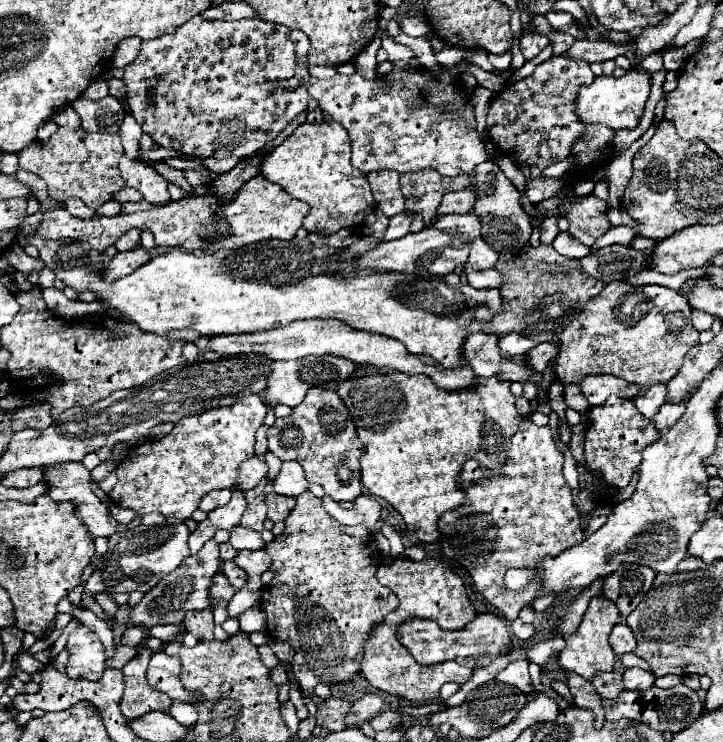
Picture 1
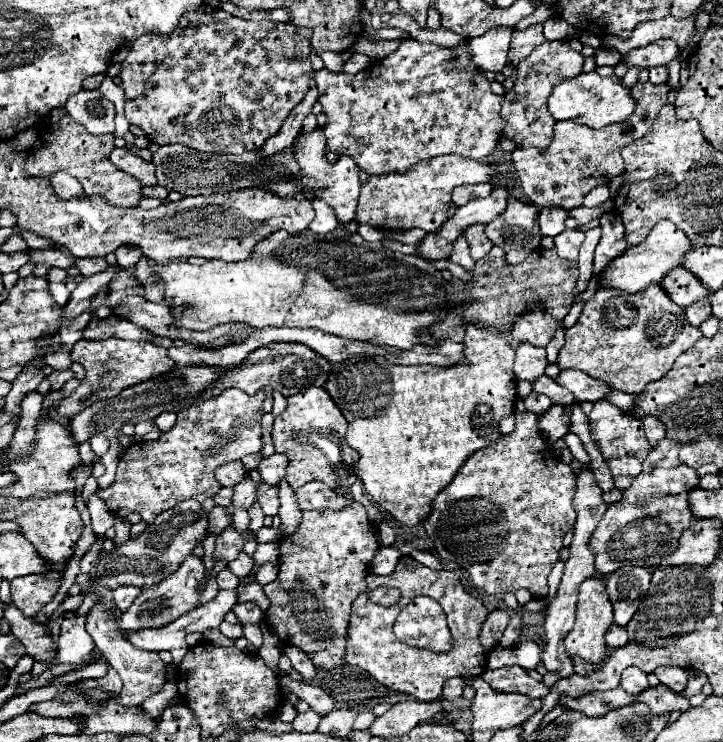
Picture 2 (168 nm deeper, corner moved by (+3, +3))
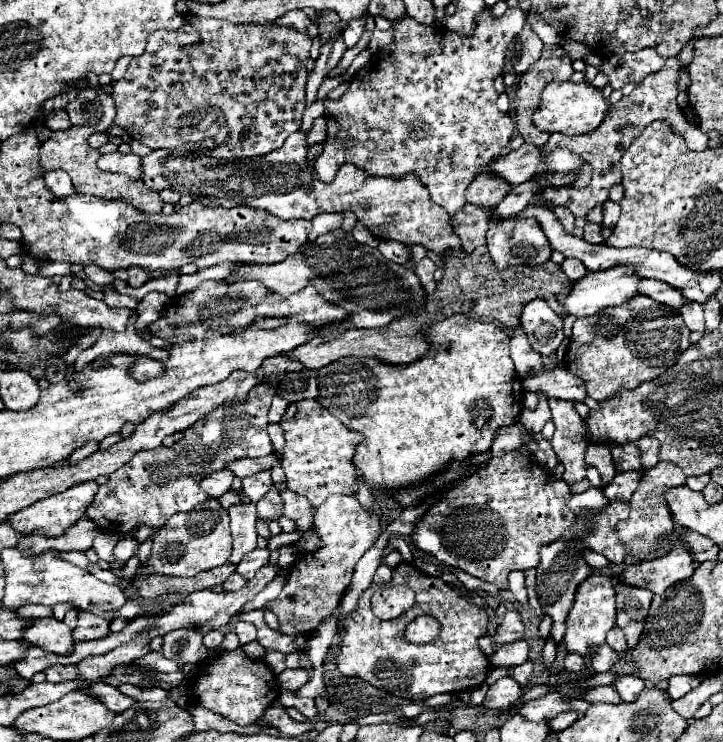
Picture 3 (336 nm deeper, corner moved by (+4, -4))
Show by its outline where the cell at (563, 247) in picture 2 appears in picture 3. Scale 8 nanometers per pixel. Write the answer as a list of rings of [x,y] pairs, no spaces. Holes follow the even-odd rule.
[[[565,259],[563,261],[563,271],[565,271],[565,275],[571,279],[571,281],[577,281],[577,279],[581,279],[585,273],[587,273],[587,269],[585,269],[585,265],[583,263],[579,263],[577,259]]]

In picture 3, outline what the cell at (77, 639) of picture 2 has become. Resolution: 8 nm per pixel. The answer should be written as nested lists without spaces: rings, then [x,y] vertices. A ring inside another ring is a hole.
[[[55,617],[37,619],[35,625],[25,633],[25,641],[55,655],[71,655],[75,649],[73,631]]]

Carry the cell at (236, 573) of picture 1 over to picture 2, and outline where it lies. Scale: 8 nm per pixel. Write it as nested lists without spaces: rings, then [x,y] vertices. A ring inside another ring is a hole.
[[[240,552],[240,556],[238,556],[234,562],[228,564],[228,568],[230,568],[236,576],[240,576],[240,578],[246,578],[248,572],[252,570],[252,566],[254,566],[254,558],[248,556],[248,554],[244,554],[244,552]]]

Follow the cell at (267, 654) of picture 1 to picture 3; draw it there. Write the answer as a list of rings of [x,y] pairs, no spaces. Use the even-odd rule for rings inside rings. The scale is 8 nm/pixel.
[[[239,621],[239,623],[235,625],[235,633],[237,633],[241,645],[251,643],[251,641],[257,639],[257,629],[255,629],[251,623],[245,623],[245,621]]]

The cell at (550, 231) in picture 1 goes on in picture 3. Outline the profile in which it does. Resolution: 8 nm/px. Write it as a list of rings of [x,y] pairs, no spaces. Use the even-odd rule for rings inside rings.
[[[553,207],[553,213],[555,213],[557,221],[565,227],[565,231],[573,233],[573,221],[575,221],[575,217],[569,213],[569,209],[565,209],[565,207]]]

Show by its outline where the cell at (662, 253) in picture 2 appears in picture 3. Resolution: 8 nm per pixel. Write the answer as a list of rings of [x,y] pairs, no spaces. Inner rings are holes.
[[[617,265],[605,271],[587,273],[573,283],[573,289],[565,299],[565,309],[575,317],[595,315],[605,307],[623,305],[633,299],[639,283],[641,277],[633,265]]]

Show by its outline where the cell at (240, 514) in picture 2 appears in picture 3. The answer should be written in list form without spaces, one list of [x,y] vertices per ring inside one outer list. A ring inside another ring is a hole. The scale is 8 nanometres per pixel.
[[[237,503],[237,505],[231,505],[227,511],[229,511],[230,530],[233,538],[229,561],[237,565],[245,553],[257,549],[257,531],[255,531],[257,515],[255,515],[255,505],[251,503],[245,503],[245,505]]]

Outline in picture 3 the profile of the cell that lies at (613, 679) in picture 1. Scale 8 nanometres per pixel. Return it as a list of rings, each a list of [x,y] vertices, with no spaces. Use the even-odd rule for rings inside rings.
[[[567,655],[565,657],[565,669],[569,673],[575,673],[575,675],[583,673],[585,671],[585,657],[581,657],[581,655]]]

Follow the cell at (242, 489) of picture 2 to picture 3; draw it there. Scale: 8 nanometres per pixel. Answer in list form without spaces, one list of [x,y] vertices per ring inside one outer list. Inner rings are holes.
[[[267,471],[243,479],[243,495],[249,499],[249,503],[257,503],[269,489],[271,489],[271,475]]]

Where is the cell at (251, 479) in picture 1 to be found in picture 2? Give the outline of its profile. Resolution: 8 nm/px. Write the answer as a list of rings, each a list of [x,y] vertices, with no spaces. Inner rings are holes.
[[[230,462],[230,464],[222,464],[214,470],[214,476],[216,480],[222,484],[222,486],[236,486],[238,480],[242,480],[248,472],[244,470],[242,462]]]

